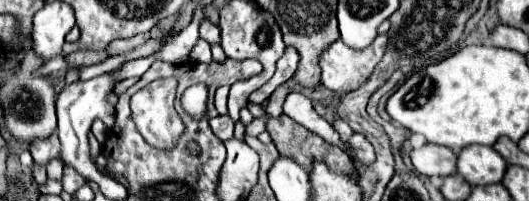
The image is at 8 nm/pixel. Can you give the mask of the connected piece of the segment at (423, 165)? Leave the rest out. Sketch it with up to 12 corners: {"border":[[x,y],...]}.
{"border":[[427,143],[409,153],[419,175],[447,177],[457,157]]}

